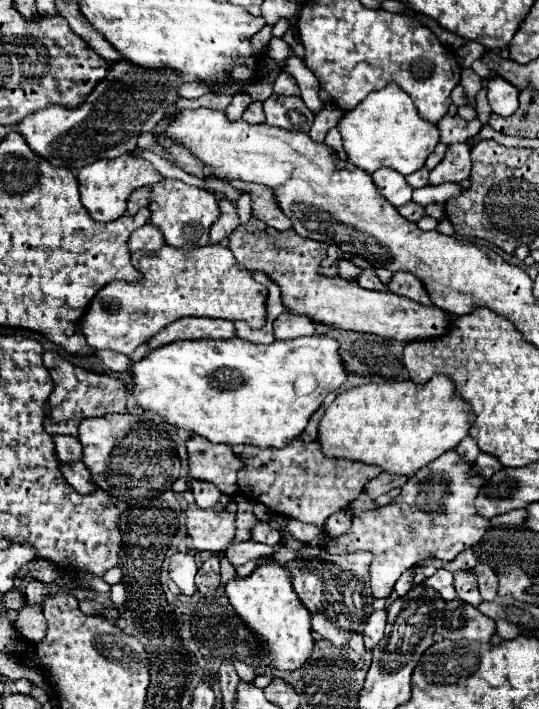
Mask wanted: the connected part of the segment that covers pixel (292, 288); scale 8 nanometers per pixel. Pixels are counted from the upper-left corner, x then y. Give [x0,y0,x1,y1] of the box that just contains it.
[230,215,448,343]

